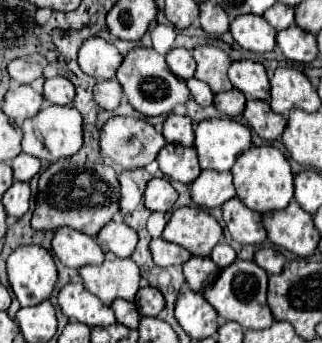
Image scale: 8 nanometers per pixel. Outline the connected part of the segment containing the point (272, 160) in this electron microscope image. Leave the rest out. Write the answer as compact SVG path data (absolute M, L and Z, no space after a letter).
M269 145L251 147L237 159L231 171L233 171L233 185L237 189L237 197L253 211L265 213L265 211L285 209L293 199L293 173L289 161L275 147Z

